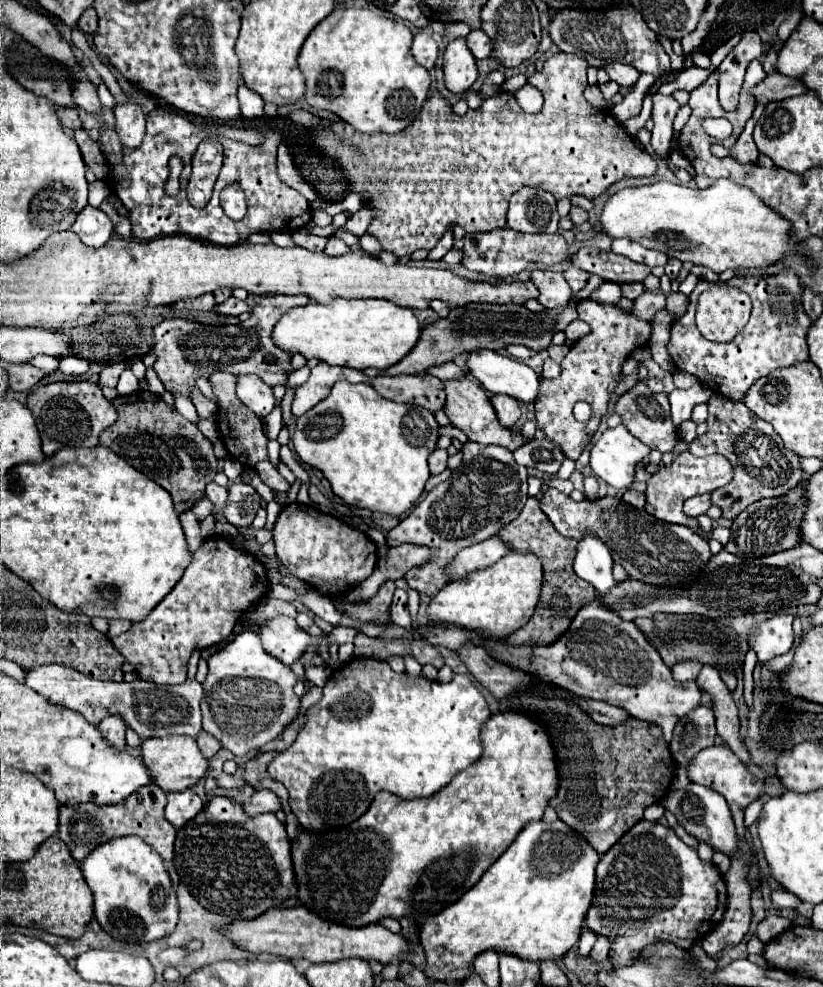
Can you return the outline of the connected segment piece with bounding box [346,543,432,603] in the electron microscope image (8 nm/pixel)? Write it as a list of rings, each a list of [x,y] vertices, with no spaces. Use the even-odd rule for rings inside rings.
[[[402,543],[398,547],[392,547],[388,551],[386,559],[378,561],[376,571],[372,577],[368,577],[360,587],[352,589],[346,600],[350,603],[359,599],[372,599],[378,593],[378,587],[384,583],[384,579],[402,579],[412,567],[422,567],[432,559],[432,553],[426,545],[416,545],[416,543]]]

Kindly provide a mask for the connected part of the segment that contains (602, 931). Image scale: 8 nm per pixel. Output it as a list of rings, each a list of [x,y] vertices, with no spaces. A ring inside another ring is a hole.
[[[642,819],[600,857],[594,901],[588,909],[586,923],[596,935],[608,935],[612,939],[612,965],[620,967],[620,963],[628,963],[628,959],[636,955],[644,943],[652,943],[652,939],[668,939],[672,943],[680,943],[682,947],[690,947],[692,941],[708,935],[708,931],[720,923],[726,901],[726,881],[712,861],[702,861],[698,851],[688,847],[670,827]]]

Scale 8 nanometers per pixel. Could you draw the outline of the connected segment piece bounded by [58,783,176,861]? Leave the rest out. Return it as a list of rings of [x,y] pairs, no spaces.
[[[150,783],[148,787],[140,787],[132,799],[124,799],[124,803],[118,803],[116,807],[96,807],[96,803],[80,803],[76,807],[60,807],[60,821],[58,821],[58,833],[60,839],[68,845],[72,857],[76,861],[82,861],[92,847],[98,847],[100,843],[120,837],[120,835],[138,835],[148,845],[152,845],[162,859],[170,861],[174,857],[174,839],[176,829],[172,823],[164,817],[166,807],[166,795],[164,791]]]

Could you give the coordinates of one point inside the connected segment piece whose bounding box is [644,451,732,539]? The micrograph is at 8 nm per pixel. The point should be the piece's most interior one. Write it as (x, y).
(667, 490)

